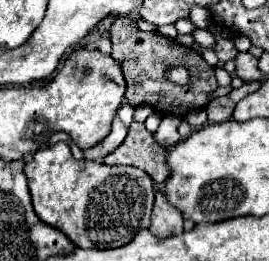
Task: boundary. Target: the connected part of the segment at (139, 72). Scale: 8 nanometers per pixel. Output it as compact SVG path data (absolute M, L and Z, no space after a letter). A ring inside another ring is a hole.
M118 16L110 26L112 40L112 58L122 64L122 72L126 78L126 100L130 106L152 106L156 114L174 114L184 118L192 110L202 110L212 100L214 90L218 90L218 82L214 78L214 68L202 60L202 56L186 46L180 46L176 40L170 40L158 32L142 32L130 16ZM166 66L186 66L192 76L192 86L172 86L166 82L164 70Z

